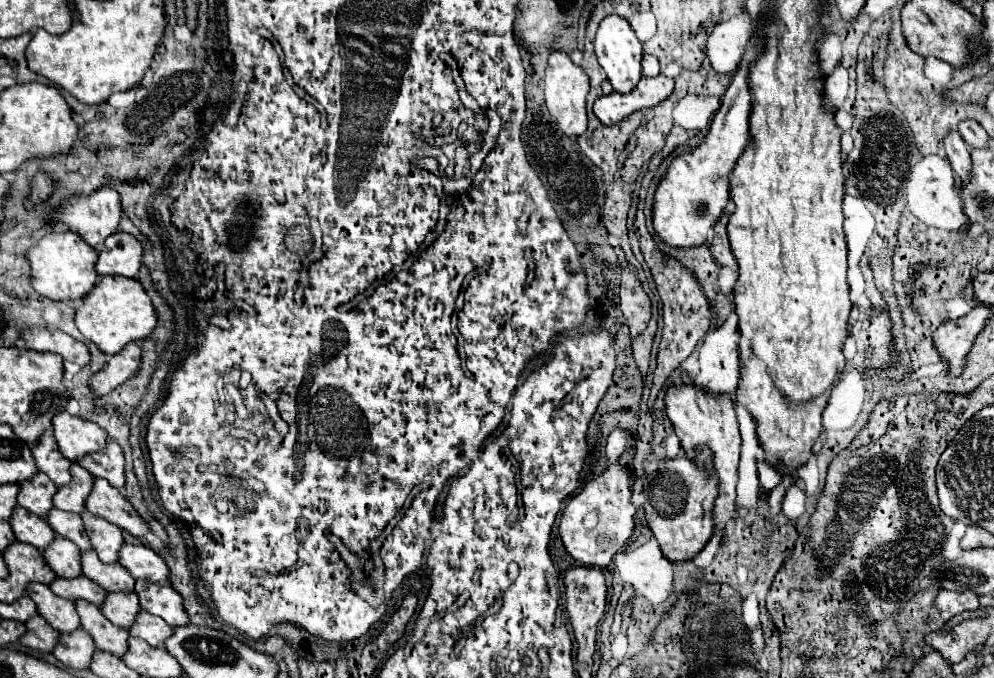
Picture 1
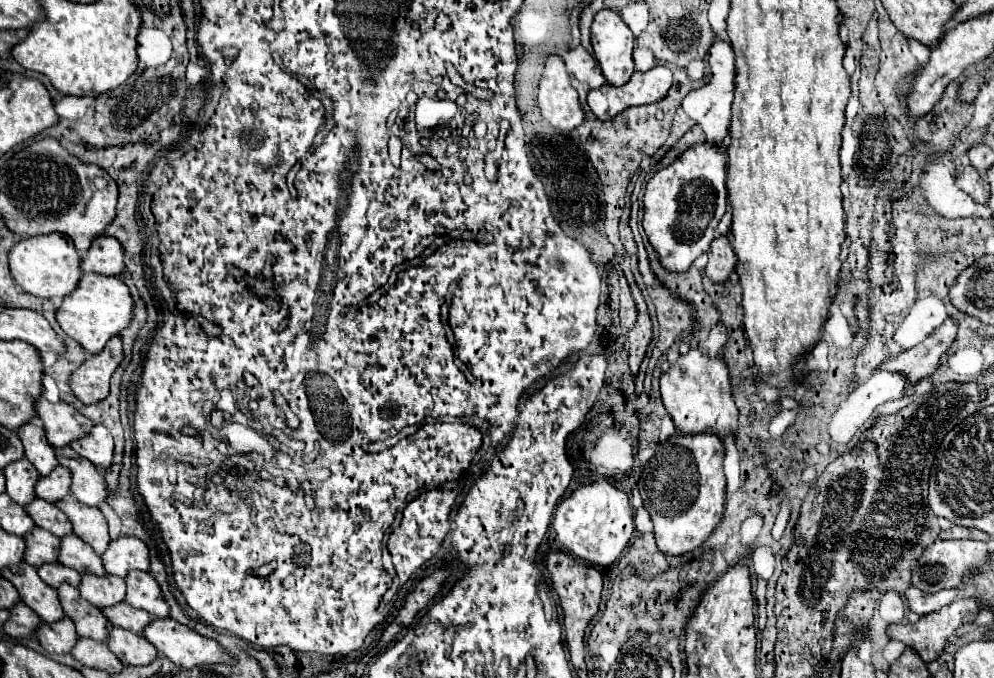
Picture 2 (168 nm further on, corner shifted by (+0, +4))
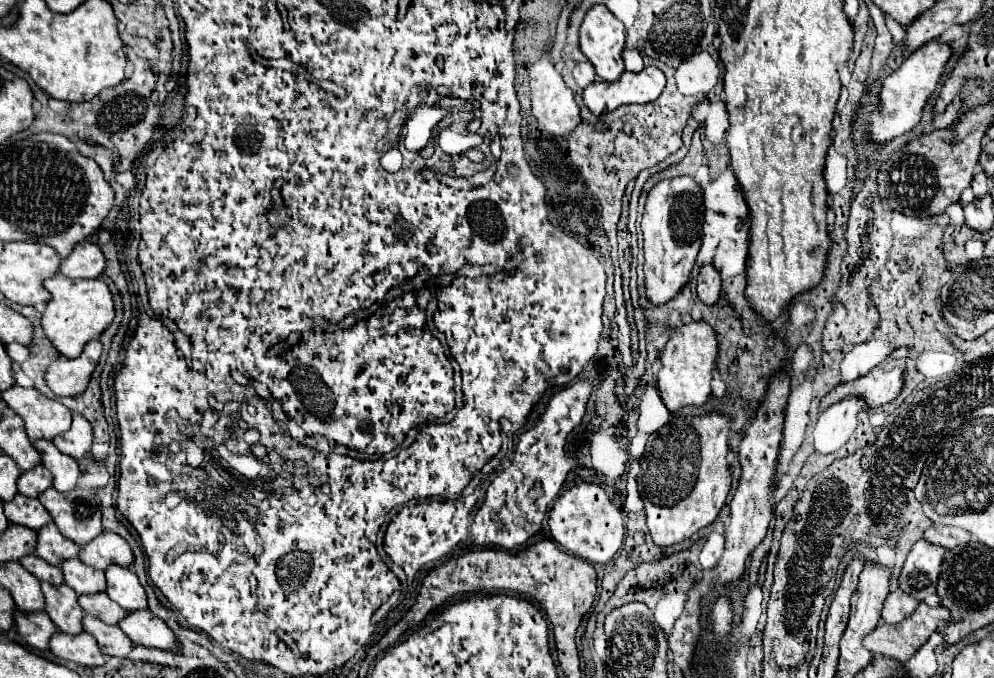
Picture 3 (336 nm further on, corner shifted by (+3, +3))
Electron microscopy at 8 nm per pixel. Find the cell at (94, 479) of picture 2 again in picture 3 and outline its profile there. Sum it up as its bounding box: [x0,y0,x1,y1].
[33,441,81,491]

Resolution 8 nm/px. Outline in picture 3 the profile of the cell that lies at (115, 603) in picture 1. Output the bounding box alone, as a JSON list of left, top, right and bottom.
[61,559,105,595]

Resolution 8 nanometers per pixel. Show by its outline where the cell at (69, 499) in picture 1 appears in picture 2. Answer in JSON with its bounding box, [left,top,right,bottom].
[36,466,70,504]

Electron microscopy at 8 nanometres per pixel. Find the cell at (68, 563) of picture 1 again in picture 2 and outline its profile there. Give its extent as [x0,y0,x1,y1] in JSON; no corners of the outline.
[24,528,60,568]

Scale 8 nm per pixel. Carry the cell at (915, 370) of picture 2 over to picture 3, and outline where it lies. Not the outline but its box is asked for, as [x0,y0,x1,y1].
[819,349,907,409]

